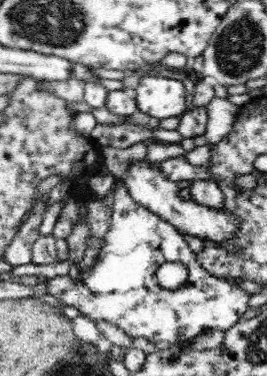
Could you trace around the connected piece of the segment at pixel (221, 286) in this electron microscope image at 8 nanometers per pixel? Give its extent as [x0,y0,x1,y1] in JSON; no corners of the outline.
[37,180,250,343]

